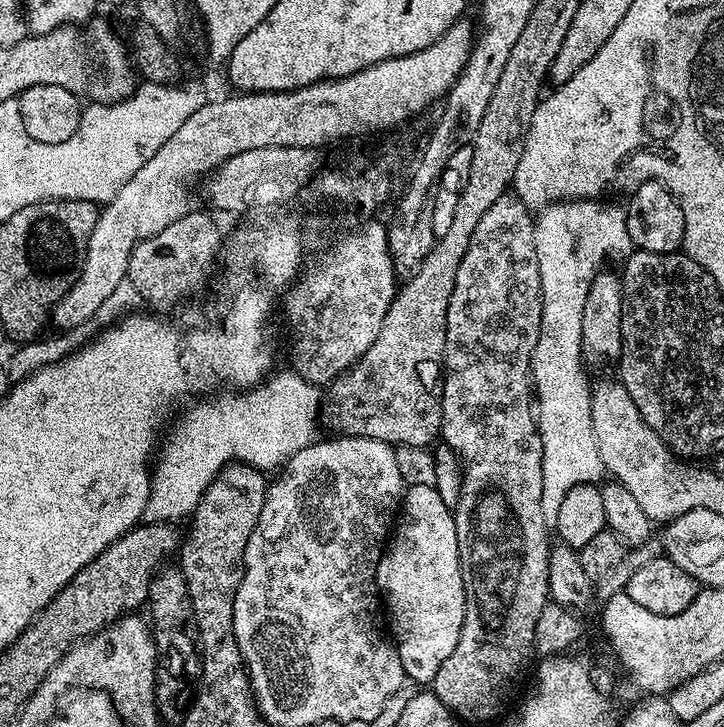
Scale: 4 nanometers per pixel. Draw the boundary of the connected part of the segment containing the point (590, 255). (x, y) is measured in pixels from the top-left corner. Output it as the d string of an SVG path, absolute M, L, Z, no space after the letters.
M599 199L595 200L557 200L549 202L539 209L538 215L535 217L534 223L536 232L534 233L534 242L538 250L538 274L540 275L540 301L542 302L542 314L540 315L540 333L538 334L538 342L532 351L532 386L534 389L534 411L536 413L536 422L540 426L540 437L542 438L542 514L544 519L552 522L555 521L558 509L562 506L562 498L566 498L566 494L570 494L570 490L574 490L574 486L582 486L583 484L596 484L605 479L606 473L604 463L598 454L598 442L594 442L594 426L590 422L590 402L592 401L592 393L590 391L590 380L584 377L585 365L582 363L582 306L586 302L586 290L590 286L590 282L594 279L597 272L605 267L604 260L608 260L611 256L620 256L619 258L627 257L628 253L633 251L634 245L630 234L626 230L626 212L623 207L620 208L616 204L600 204Z

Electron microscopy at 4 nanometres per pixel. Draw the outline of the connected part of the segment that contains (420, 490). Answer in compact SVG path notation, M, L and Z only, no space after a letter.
M409 484L404 489L398 519L376 567L376 586L386 609L386 624L402 658L402 670L409 681L431 685L442 662L458 646L464 617L464 579L458 554L458 530L453 509L442 502L442 494L431 484Z

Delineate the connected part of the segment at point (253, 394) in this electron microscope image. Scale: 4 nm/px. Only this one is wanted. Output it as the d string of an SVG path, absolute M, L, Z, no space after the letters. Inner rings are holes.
M295 370L273 371L263 382L237 392L237 396L216 396L213 400L198 401L193 408L186 409L177 418L172 429L167 429L168 437L165 440L163 437L154 456L152 485L142 517L143 523L173 524L180 520L187 521L212 479L233 461L261 470L276 470L291 456L298 454L298 450L306 450L306 446L316 443L316 423L322 420L322 392L317 385L299 376Z

